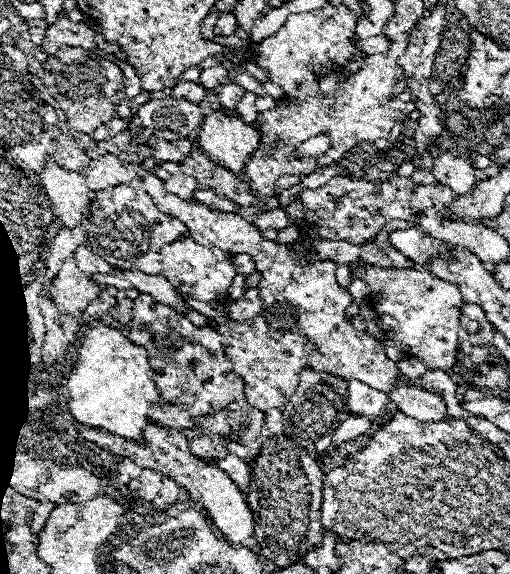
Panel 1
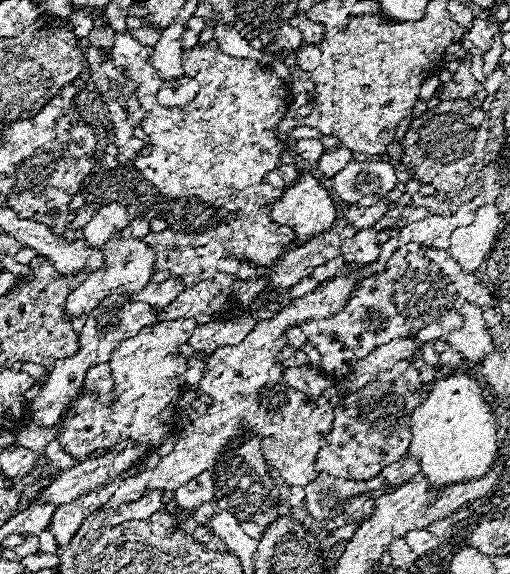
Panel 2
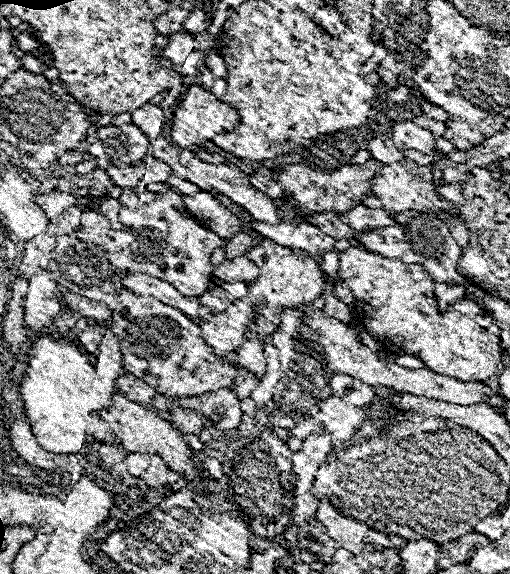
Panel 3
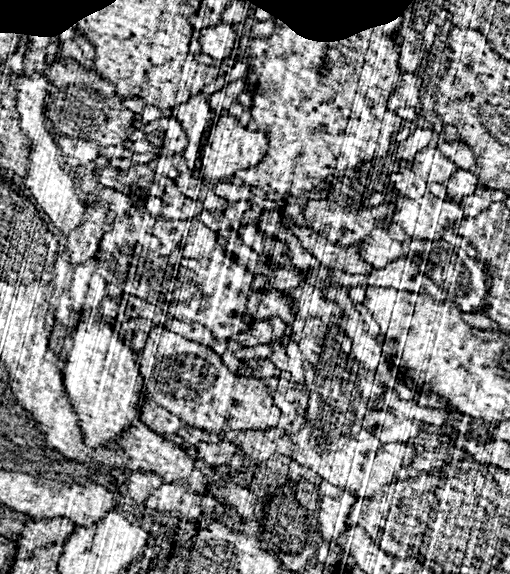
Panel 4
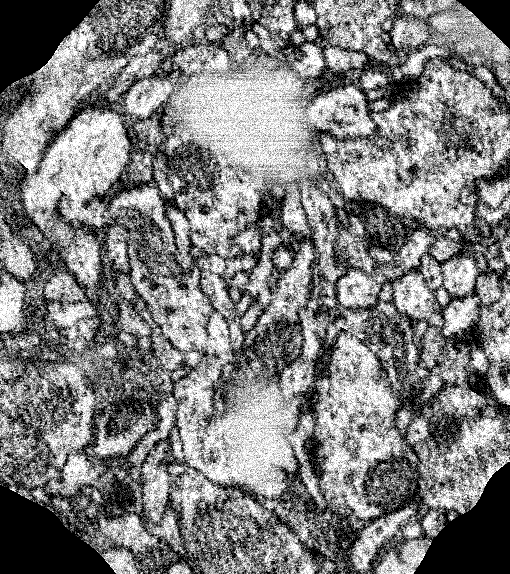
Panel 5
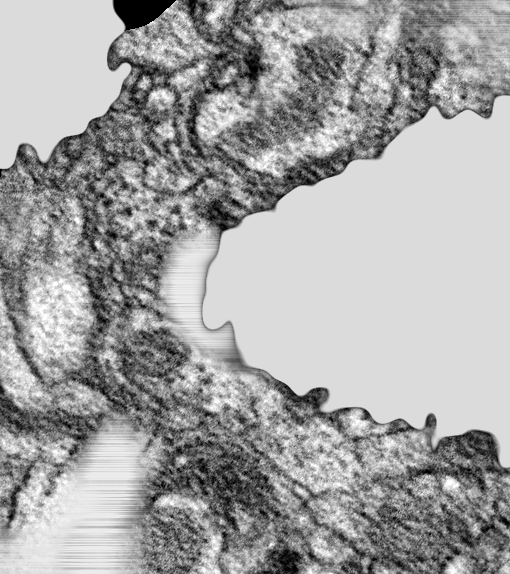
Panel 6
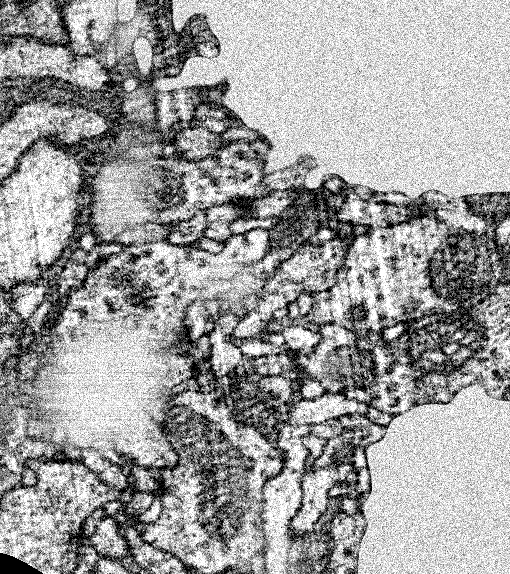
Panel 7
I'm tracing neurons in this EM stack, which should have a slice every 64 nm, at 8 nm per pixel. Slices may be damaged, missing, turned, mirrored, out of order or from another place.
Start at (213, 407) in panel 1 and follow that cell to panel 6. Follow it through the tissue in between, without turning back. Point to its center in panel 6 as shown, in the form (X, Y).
(158, 352)

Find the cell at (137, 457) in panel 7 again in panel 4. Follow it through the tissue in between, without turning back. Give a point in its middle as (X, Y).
(230, 148)

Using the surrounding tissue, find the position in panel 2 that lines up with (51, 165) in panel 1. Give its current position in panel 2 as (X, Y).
(485, 220)

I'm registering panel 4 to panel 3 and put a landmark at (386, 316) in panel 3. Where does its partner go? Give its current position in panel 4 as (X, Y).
(415, 353)

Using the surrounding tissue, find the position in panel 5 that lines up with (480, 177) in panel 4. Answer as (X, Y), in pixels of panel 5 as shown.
(480, 322)

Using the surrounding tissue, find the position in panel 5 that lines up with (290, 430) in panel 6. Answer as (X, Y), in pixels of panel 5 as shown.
(212, 401)

